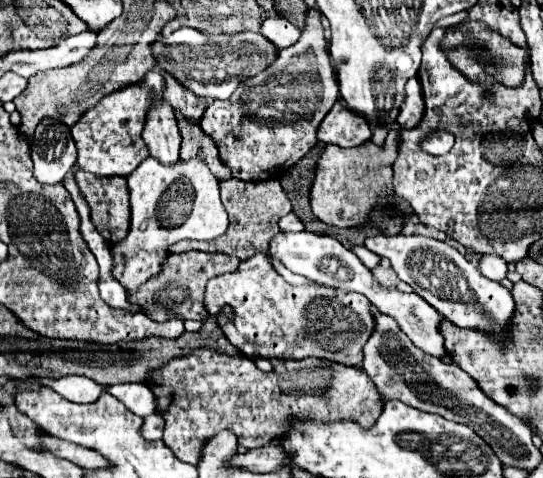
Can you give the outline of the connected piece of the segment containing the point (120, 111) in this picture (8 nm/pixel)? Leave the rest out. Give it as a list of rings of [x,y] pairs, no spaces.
[[[149,71],[141,83],[129,85],[115,93],[105,95],[93,109],[89,109],[77,125],[71,127],[71,135],[77,147],[77,165],[83,171],[89,171],[97,177],[127,177],[137,169],[137,165],[149,157],[141,131],[145,127],[145,113],[149,109],[149,93],[163,93],[161,73]]]

